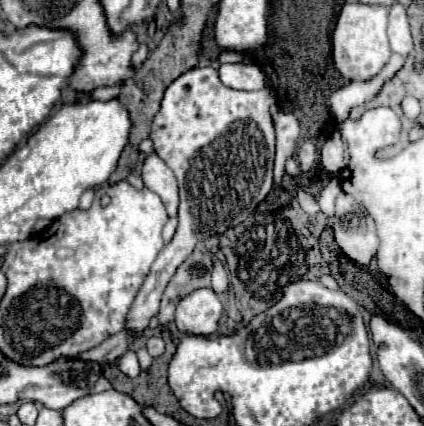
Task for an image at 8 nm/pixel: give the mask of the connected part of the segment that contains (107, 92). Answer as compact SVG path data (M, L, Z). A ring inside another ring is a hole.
M114 85L114 87L101 87L95 90L96 91L93 91L91 96L96 100L107 102L119 95L120 85Z

